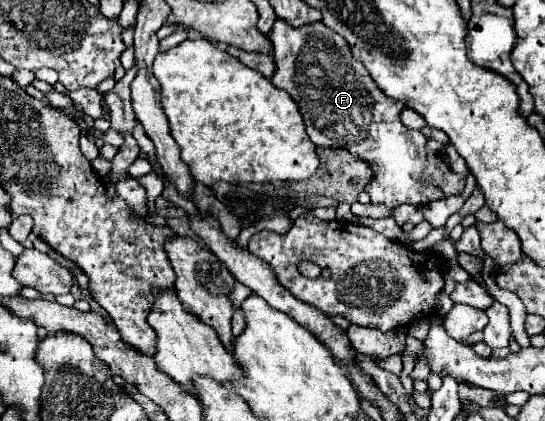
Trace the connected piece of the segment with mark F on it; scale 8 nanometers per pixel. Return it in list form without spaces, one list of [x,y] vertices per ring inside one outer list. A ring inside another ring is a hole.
[[[276,18],[268,38],[274,44],[276,60],[272,84],[294,98],[304,116],[306,132],[316,146],[346,148],[374,168],[374,180],[366,186],[372,202],[386,204],[388,208],[400,204],[424,206],[464,190],[464,176],[454,174],[444,160],[428,152],[428,138],[422,132],[402,124],[400,110],[404,104],[388,98],[370,80],[368,70],[352,56],[340,34],[326,28],[324,22],[292,28],[282,18]]]

